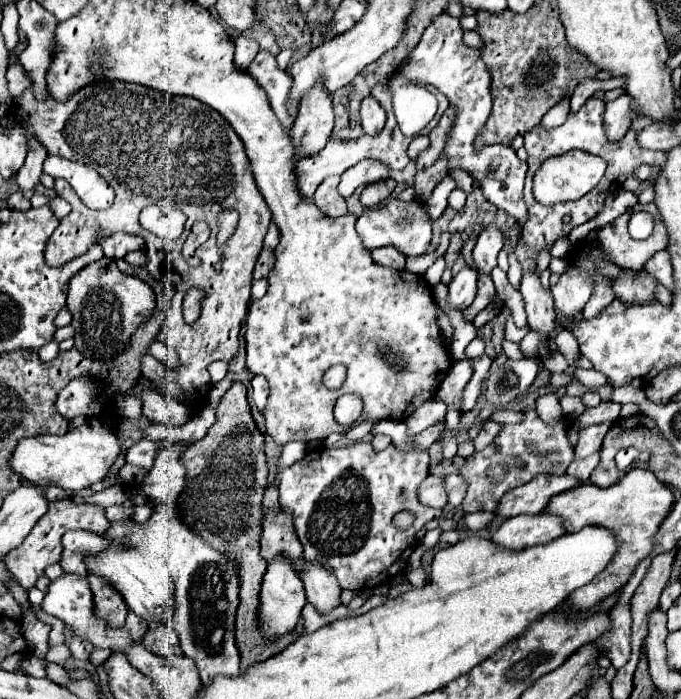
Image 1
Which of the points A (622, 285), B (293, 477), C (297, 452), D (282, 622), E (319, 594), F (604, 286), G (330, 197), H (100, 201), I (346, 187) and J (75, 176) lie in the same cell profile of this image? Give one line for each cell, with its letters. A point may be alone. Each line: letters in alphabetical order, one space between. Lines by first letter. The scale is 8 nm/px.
A
B
C
D
E
F
G
H J
I

